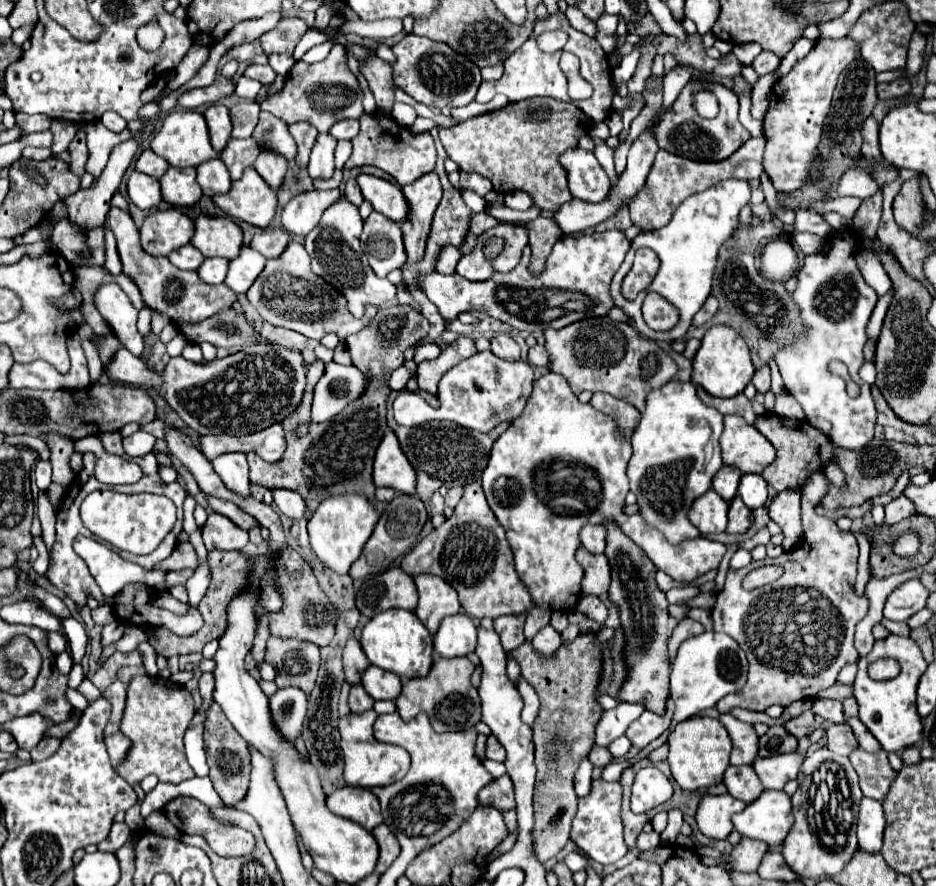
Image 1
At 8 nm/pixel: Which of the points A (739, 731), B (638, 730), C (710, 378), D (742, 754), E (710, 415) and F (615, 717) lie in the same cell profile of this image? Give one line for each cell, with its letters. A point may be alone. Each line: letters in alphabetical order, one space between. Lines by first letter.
A D
B
C
E
F

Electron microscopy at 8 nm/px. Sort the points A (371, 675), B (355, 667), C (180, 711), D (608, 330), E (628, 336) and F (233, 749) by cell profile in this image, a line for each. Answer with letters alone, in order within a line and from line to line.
A
B
C
D E
F

